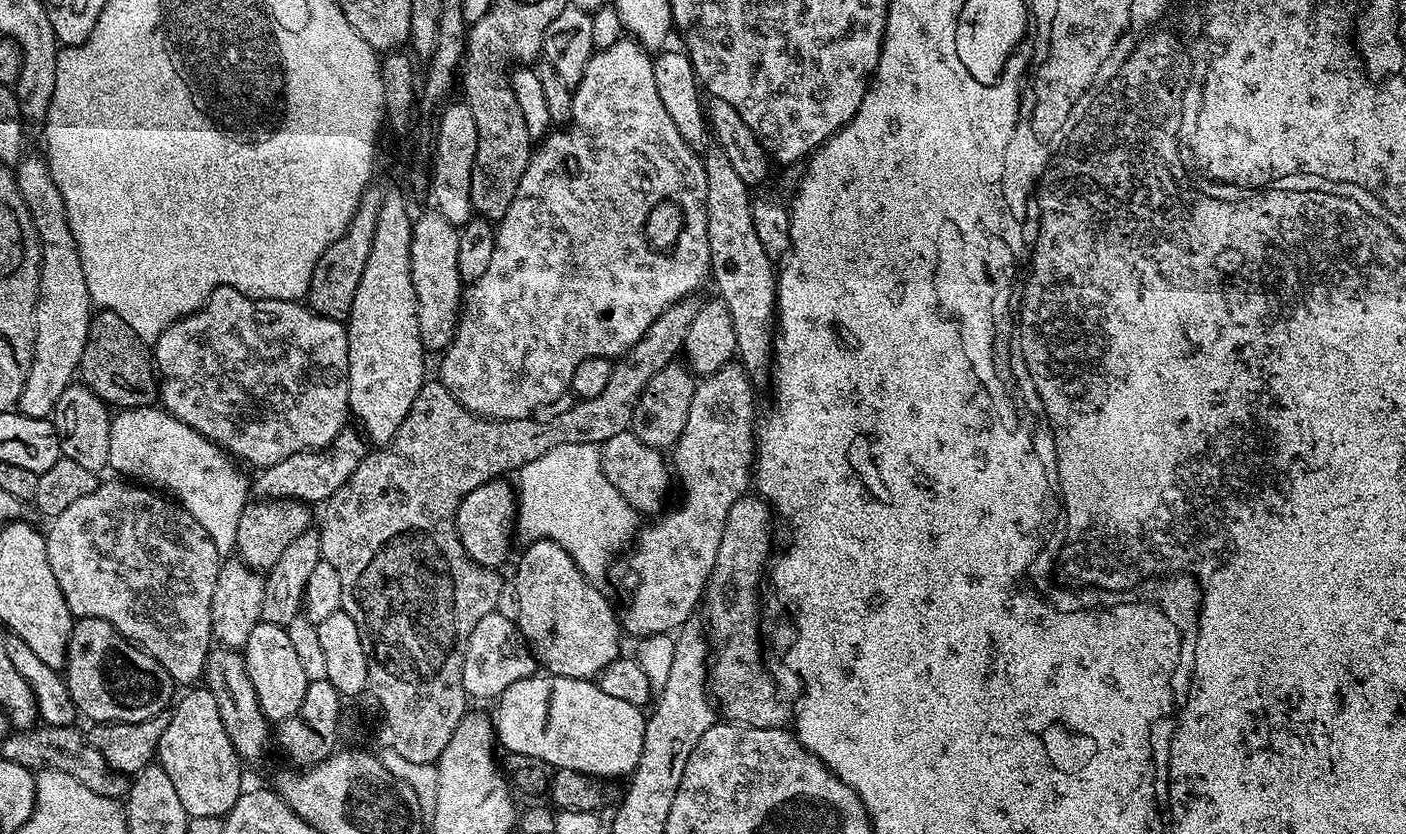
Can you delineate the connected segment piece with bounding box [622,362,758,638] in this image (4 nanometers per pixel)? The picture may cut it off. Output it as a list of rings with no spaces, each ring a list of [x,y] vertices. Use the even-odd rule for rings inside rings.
[[[739,362],[722,366],[697,383],[694,402],[690,402],[690,414],[686,414],[686,426],[682,426],[682,434],[670,449],[670,464],[678,488],[680,484],[684,491],[680,509],[677,512],[665,511],[653,519],[657,519],[653,524],[645,528],[643,525],[631,545],[633,548],[628,556],[628,572],[636,581],[632,584],[632,593],[628,596],[624,612],[622,608],[622,628],[627,635],[629,632],[635,638],[643,638],[659,632],[675,633],[693,615],[695,606],[697,609],[701,603],[708,579],[712,577],[714,562],[718,558],[718,545],[722,543],[722,530],[726,530],[730,506],[734,506],[734,502],[738,502],[749,491],[754,480],[758,412],[756,416],[756,400],[752,397],[752,391],[754,385]]]

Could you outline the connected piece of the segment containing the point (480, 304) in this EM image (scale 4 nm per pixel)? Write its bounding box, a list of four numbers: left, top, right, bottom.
[438,38,710,420]

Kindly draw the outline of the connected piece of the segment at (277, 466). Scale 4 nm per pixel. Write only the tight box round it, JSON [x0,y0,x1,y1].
[250,426,370,506]

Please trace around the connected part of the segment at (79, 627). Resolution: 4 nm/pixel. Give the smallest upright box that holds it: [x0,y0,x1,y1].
[62,616,174,724]

